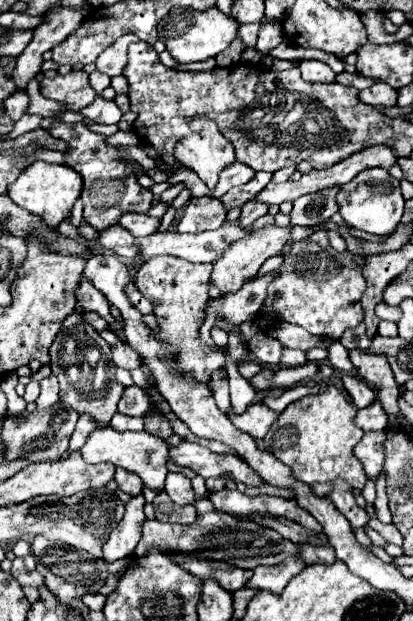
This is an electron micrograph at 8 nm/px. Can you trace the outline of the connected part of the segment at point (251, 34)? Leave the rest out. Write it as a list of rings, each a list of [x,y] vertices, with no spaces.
[[[264,18],[261,22],[259,23],[251,23],[251,24],[246,24],[246,25],[240,25],[240,37],[244,39],[244,43],[248,45],[248,47],[254,47],[257,42],[258,38],[258,32],[260,30],[260,25],[263,21],[270,21],[275,23],[276,20],[274,18]]]

